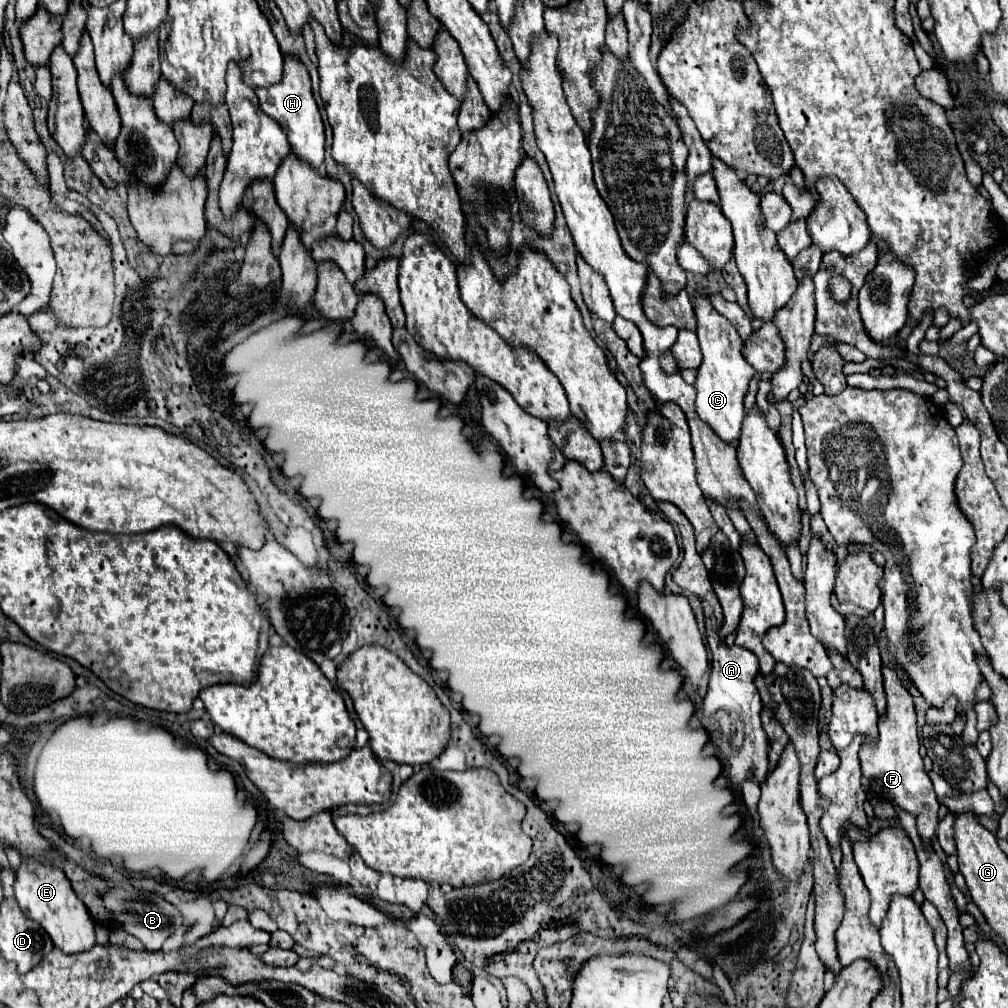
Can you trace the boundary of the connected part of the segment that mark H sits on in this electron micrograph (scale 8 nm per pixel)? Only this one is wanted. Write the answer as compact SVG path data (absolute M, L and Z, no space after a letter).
M285 58L285 72L283 72L281 84L275 84L269 88L257 88L255 92L259 96L261 110L273 120L281 122L293 154L319 172L325 156L325 126L311 92L311 80L309 80L307 68L297 58Z

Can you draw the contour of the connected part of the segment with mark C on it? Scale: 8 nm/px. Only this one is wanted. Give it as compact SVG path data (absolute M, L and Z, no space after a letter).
M707 296L695 298L695 316L697 316L697 336L701 342L703 362L697 370L697 402L695 410L703 422L707 422L713 432L727 444L739 440L741 432L741 420L745 416L743 398L749 390L749 382L755 374L755 370L747 364L747 360L741 354L741 336L737 330L727 322L725 316L721 316L717 310L713 310Z

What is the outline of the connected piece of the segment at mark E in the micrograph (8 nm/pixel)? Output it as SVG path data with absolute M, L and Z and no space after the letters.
M23 858L21 868L17 870L15 898L23 914L47 930L55 948L63 954L81 954L95 946L95 922L59 868L35 862L35 858Z

